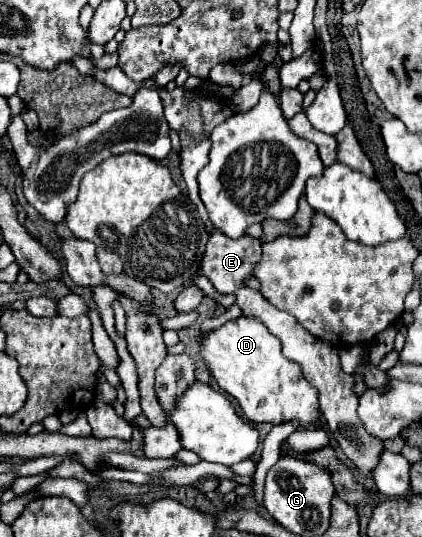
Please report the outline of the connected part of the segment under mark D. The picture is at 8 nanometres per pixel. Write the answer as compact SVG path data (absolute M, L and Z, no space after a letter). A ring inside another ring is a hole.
M240 316L200 336L198 354L218 386L238 400L250 422L280 424L296 420L300 428L310 428L318 422L318 392L304 380L300 366L282 356L280 340L260 320Z

